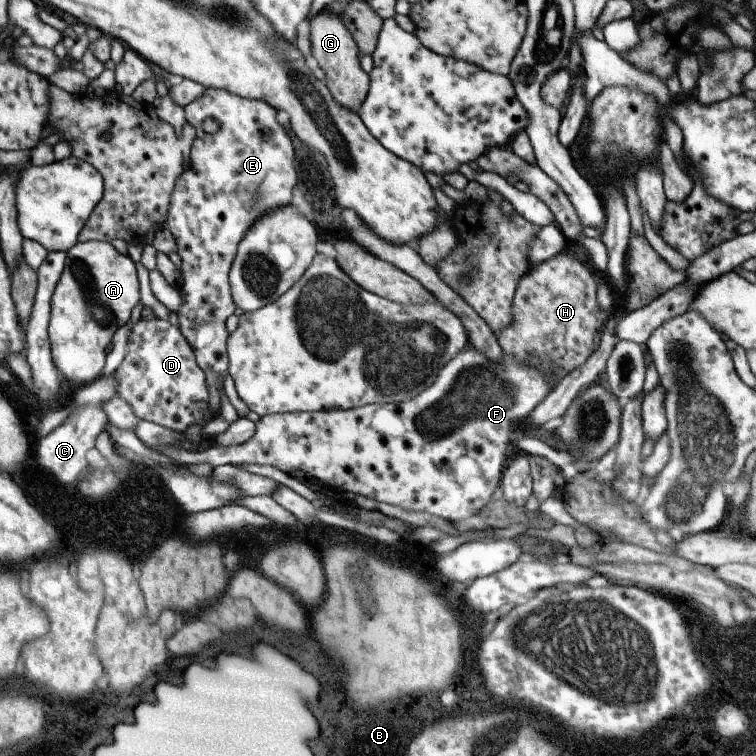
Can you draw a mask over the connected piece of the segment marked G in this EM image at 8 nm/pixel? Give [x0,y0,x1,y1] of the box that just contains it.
[309,8,368,109]

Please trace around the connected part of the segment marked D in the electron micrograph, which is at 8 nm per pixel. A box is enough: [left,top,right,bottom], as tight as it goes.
[114,318,212,431]

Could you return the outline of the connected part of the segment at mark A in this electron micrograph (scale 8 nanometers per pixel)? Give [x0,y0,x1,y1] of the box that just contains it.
[48,241,142,386]

